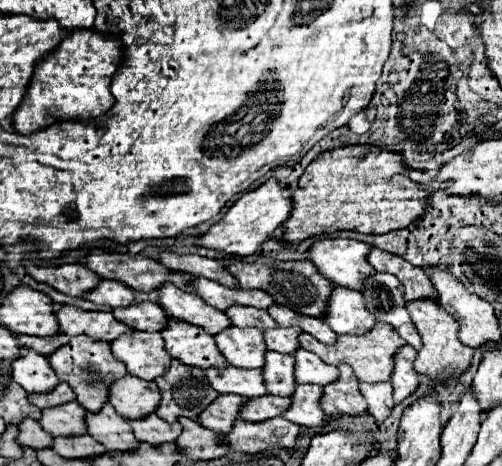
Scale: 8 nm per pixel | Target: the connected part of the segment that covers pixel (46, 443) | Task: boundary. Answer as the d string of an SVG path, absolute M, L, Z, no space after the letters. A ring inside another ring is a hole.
M23 419L21 423L17 423L19 435L17 435L17 443L21 443L21 447L33 447L33 449L45 449L51 447L53 437L49 433L45 433L41 429L41 425L33 419Z

